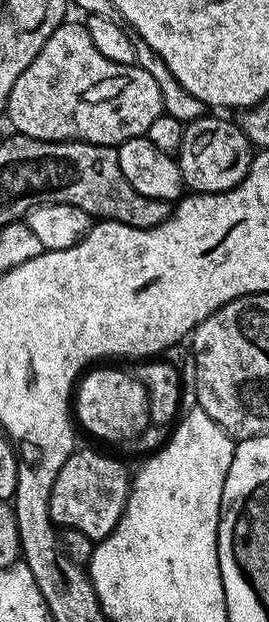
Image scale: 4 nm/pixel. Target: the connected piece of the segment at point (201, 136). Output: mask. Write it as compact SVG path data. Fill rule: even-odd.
M204 114L183 129L177 159L183 183L192 193L224 192L236 188L251 165L253 145L234 119L222 120L219 114Z

